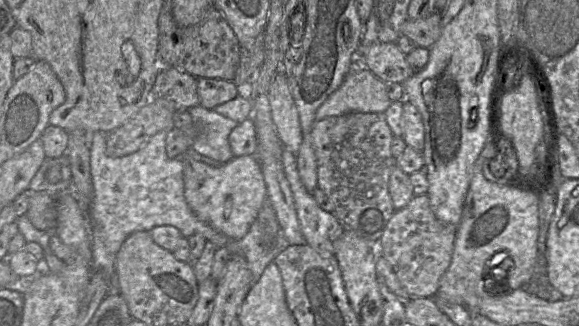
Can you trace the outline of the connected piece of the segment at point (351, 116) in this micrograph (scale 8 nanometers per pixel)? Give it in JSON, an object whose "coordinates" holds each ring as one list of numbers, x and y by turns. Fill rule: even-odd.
{"coordinates":[[349,113,327,117,316,121,311,131,317,165,317,186,333,203,333,214,342,225,376,245,395,212,388,189,390,174,396,165,391,153,392,137,385,113]]}

